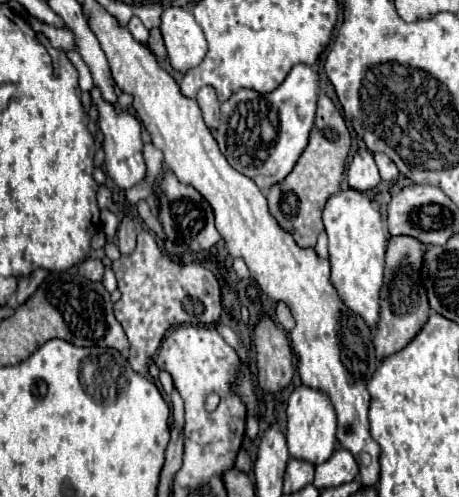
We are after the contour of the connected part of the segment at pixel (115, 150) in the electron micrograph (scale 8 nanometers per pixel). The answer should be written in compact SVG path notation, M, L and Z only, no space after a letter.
M94 87L90 91L90 99L92 99L92 105L98 109L98 127L104 133L102 149L106 153L104 165L106 165L108 177L118 187L132 187L132 185L140 183L146 175L146 165L144 165L144 159L142 159L144 143L142 143L142 137L140 137L140 131L142 131L140 121L132 113L128 113L126 109L116 109L112 103L108 103L102 97L102 91L98 87Z

